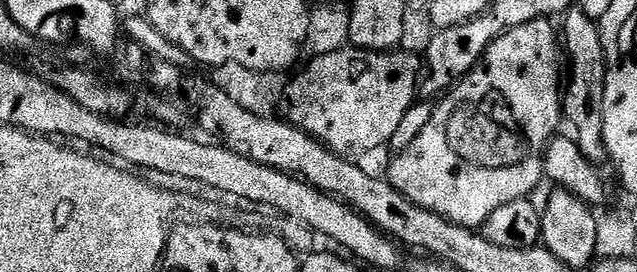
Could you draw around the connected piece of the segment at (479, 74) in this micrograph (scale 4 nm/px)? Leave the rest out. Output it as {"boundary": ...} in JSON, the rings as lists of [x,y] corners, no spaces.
{"boundary":[[[537,18],[534,22],[529,22],[520,28],[501,34],[486,49],[486,54],[481,62],[434,106],[432,120],[428,120],[428,124],[424,127],[424,132],[420,132],[420,136],[416,136],[416,140],[412,140],[412,144],[408,144],[406,150],[397,151],[393,155],[394,163],[390,166],[390,174],[388,173],[390,185],[395,186],[404,196],[408,196],[408,200],[420,204],[420,208],[428,208],[456,224],[471,228],[482,227],[486,223],[486,218],[492,216],[492,212],[496,212],[496,208],[500,208],[500,204],[512,204],[512,200],[530,198],[533,195],[533,190],[538,185],[543,185],[544,182],[542,157],[546,155],[546,145],[549,144],[551,138],[559,133],[558,125],[563,125],[564,122],[562,112],[564,90],[560,82],[558,86],[558,54],[560,58],[560,34],[553,21]]]}

